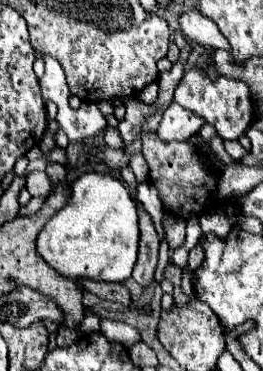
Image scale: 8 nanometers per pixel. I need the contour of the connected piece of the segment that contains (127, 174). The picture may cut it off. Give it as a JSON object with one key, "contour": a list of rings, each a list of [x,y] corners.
{"contour":[[[128,166],[128,167],[123,167],[120,170],[120,173],[121,173],[122,179],[128,184],[128,186],[131,189],[132,198],[134,200],[137,200],[137,186],[138,186],[138,184],[137,184],[136,177],[135,177],[133,171]]]}

